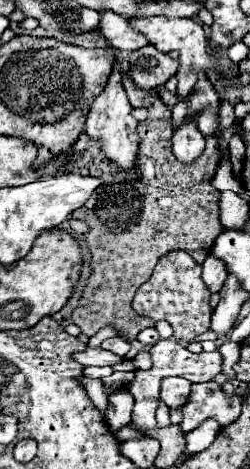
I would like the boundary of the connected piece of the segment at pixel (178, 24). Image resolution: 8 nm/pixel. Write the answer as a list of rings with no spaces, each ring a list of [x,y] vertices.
[[[135,17],[131,19],[133,27],[147,35],[149,43],[155,45],[155,49],[167,53],[167,51],[179,51],[179,69],[177,69],[177,95],[183,99],[191,93],[193,85],[197,83],[199,73],[209,73],[219,65],[219,53],[203,41],[203,29],[195,19],[167,19],[167,17]]]

